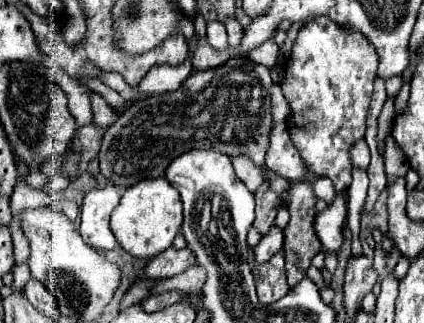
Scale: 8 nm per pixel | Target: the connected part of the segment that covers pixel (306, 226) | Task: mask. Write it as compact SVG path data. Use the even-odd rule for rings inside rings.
M294 183L290 189L290 203L288 203L288 211L290 211L290 223L284 231L284 249L286 249L286 277L288 277L288 285L294 287L296 283L300 283L306 277L306 269L312 263L312 257L316 253L322 251L322 243L314 231L314 219L316 219L316 195L314 189L308 183Z

